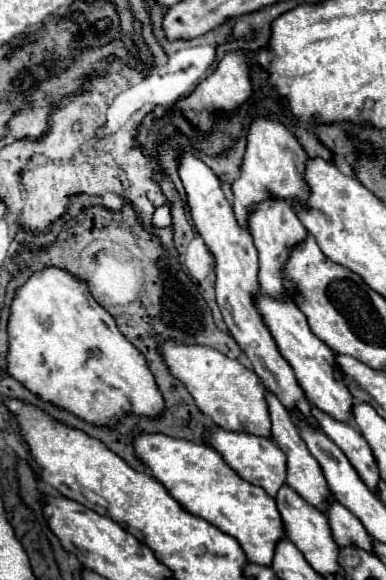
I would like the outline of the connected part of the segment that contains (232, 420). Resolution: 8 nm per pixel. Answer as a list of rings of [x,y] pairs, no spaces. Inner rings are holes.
[[[171,340],[161,344],[161,354],[175,378],[179,378],[191,396],[195,398],[199,410],[207,414],[223,430],[245,430],[245,434],[257,434],[269,438],[271,418],[265,400],[265,386],[259,376],[239,360],[231,360],[219,350],[207,346],[185,346]]]

